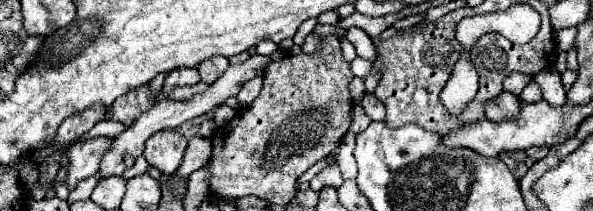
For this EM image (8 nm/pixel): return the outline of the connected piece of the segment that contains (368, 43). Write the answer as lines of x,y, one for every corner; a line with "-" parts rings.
357,27
349,29
349,31
347,31
347,39
355,45
355,49
357,49
357,55
359,55
359,57
369,59
369,61
373,61
373,59
375,59
375,45
373,45
371,37
369,37
363,29
357,29

